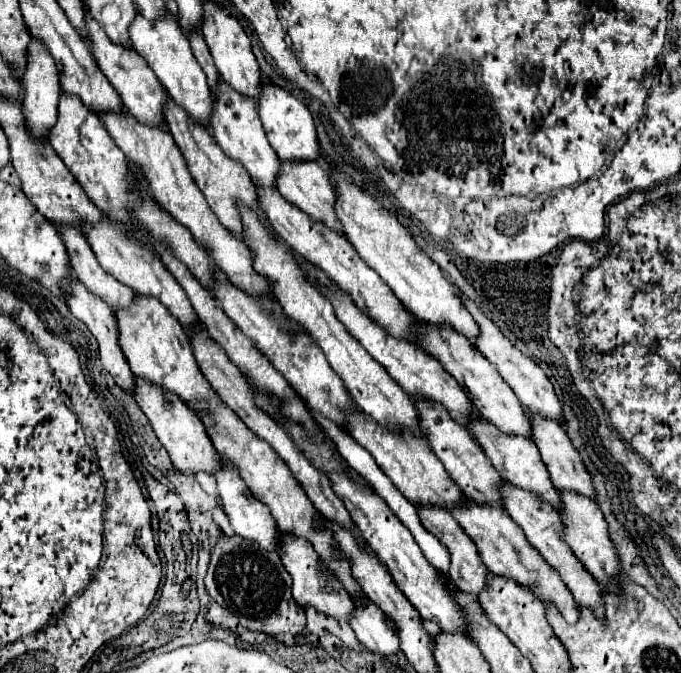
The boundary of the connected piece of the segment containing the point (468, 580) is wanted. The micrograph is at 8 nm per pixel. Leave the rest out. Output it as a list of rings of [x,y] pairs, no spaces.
[[[419,509],[419,517],[421,517],[421,523],[425,525],[427,531],[431,531],[451,553],[451,569],[449,569],[449,575],[451,579],[455,581],[455,585],[465,591],[465,593],[471,593],[475,597],[479,597],[481,591],[487,589],[487,565],[481,561],[479,557],[479,551],[477,551],[477,545],[475,541],[471,541],[471,537],[459,527],[459,523],[453,519],[453,515],[449,513],[435,513],[435,509],[427,511],[427,509]]]

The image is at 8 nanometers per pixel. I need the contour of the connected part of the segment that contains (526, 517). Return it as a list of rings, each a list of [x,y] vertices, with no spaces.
[[[503,485],[503,503],[505,503],[505,509],[507,509],[509,517],[525,531],[527,539],[531,541],[531,545],[545,557],[545,561],[549,565],[553,565],[555,569],[559,569],[561,579],[571,589],[575,601],[581,607],[591,609],[595,613],[595,617],[599,617],[603,621],[605,619],[603,587],[585,569],[585,565],[579,561],[579,557],[573,553],[573,549],[563,541],[563,523],[561,523],[559,513],[555,509],[551,509],[551,505],[539,501],[539,497],[535,497],[531,493],[523,493],[523,489],[515,489],[513,485]]]

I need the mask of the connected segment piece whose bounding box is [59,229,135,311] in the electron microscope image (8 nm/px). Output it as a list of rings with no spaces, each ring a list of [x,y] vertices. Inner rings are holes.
[[[59,229],[59,233],[67,245],[67,251],[71,251],[73,275],[113,311],[131,307],[135,301],[133,289],[105,273],[83,233],[75,233],[75,229]]]

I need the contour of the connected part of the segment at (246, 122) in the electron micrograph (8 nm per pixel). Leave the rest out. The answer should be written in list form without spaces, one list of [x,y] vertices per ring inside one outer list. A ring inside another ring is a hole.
[[[221,83],[217,91],[213,91],[213,99],[215,99],[215,113],[211,117],[211,129],[213,129],[213,137],[219,143],[219,147],[223,149],[223,153],[227,157],[239,161],[257,187],[275,189],[277,177],[281,173],[281,163],[279,163],[275,149],[271,149],[271,145],[267,141],[267,133],[261,125],[255,101],[241,97],[225,83]]]

